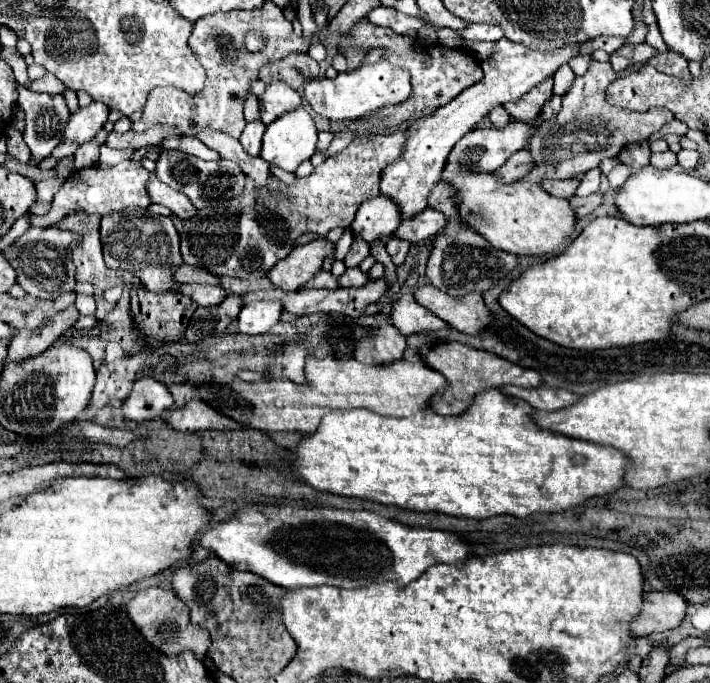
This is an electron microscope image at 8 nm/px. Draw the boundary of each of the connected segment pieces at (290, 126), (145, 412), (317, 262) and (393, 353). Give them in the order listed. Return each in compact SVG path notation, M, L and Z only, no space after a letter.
M306 109L280 115L266 127L260 157L294 173L296 167L316 153L316 125Z
M142 377L134 383L132 393L120 405L120 415L128 421L148 421L162 415L162 411L172 407L172 395L168 389L152 377Z
M324 239L300 245L268 271L268 279L282 291L296 291L322 269L322 261L332 249L334 243Z
M378 313L378 323L374 327L368 327L368 335L358 341L354 357L368 365L388 363L402 357L406 349L404 335L390 323L390 319L384 313Z

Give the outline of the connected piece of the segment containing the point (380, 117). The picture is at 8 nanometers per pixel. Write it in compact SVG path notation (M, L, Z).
M360 19L354 29L352 29L354 37L356 37L356 45L374 49L374 47L382 47L384 55L398 65L404 65L404 69L410 71L412 75L412 97L408 101L404 101L402 105L396 105L392 109L382 109L380 113L366 117L366 121L372 121L376 125L388 125L388 127L396 127L404 121L410 119L412 113L424 111L424 109L438 109L446 103L450 103L456 95L460 95L468 85L474 85L476 81L480 81L482 77L482 69L478 65L478 61L474 59L472 53L466 53L464 49L446 49L442 45L410 45L404 43L402 37L398 33L394 33L388 27L378 27L372 25L368 19Z

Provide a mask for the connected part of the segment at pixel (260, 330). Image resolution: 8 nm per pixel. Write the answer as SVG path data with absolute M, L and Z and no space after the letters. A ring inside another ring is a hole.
M252 301L242 307L238 317L238 329L248 335L264 335L278 323L282 313L282 301Z

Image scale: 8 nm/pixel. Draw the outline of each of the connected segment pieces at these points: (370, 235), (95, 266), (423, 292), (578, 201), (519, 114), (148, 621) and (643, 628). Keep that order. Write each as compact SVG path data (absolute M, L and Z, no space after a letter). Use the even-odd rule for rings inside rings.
M378 195L374 199L368 199L360 205L356 219L352 223L354 237L364 241L374 241L385 236L390 236L396 227L400 225L400 209L394 199L388 199L386 195Z
M70 213L64 219L60 219L56 225L56 229L62 231L70 231L74 235L80 237L78 243L72 245L72 257L74 257L74 267L76 267L76 281L90 281L92 285L100 287L100 289L110 289L114 285L120 283L138 283L136 277L132 277L132 273L122 271L122 269L108 269L104 259L102 259L102 245L100 245L100 217L92 215L92 213Z
M428 283L428 285L416 287L414 297L420 305L430 309L434 315L438 315L450 327L454 327L462 333L468 333L468 335L480 333L482 327L490 321L490 313L486 309L480 293L452 297Z
M592 193L588 197L576 197L576 195L572 195L568 201L572 205L572 211L574 211L576 219L582 219L582 217L590 215L602 203L602 195L600 193Z
M546 77L540 85L536 85L536 89L528 91L518 101L504 104L506 111L512 115L512 119L524 121L524 123L536 121L542 111L542 105L552 97L552 81L554 77Z
M148 587L140 589L136 597L126 605L130 619L136 623L136 627L142 631L146 641L160 649L162 653L168 653L170 657L190 649L196 657L204 657L210 645L210 633L204 631L204 627L194 625L190 621L190 609L180 601L172 591L164 591L160 587Z
M644 593L638 617L630 621L632 637L668 631L680 625L686 615L686 601L678 593Z

